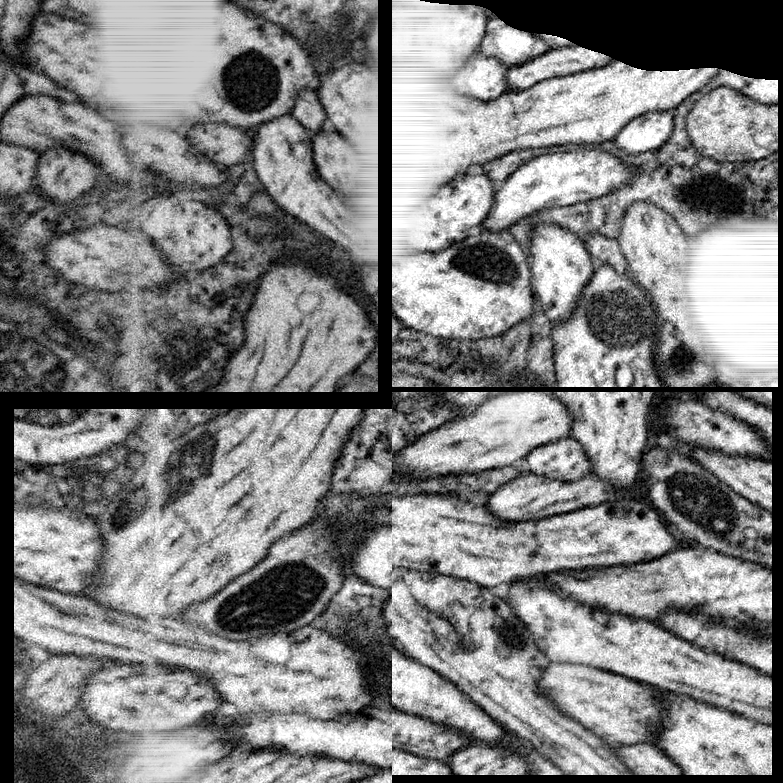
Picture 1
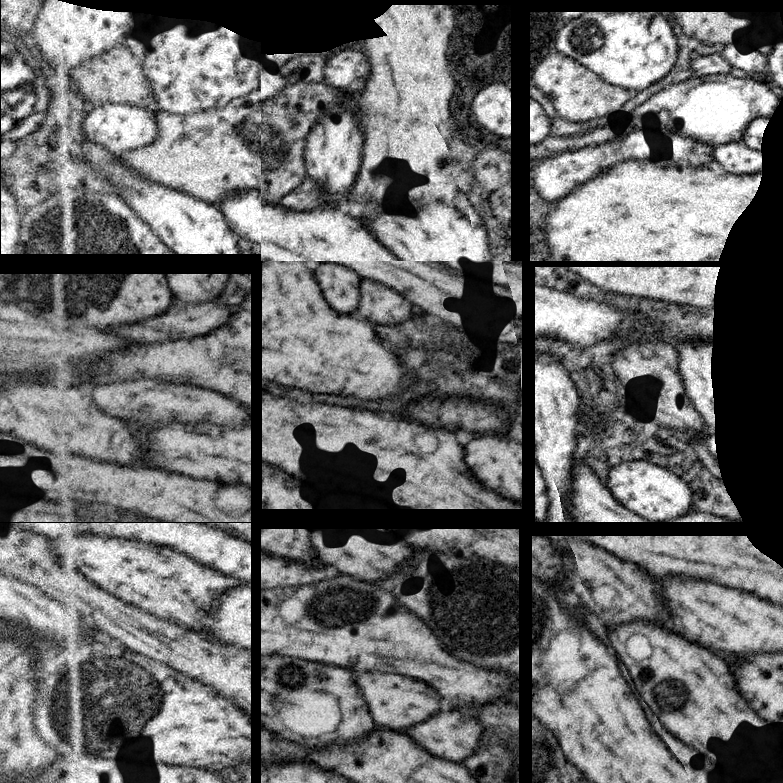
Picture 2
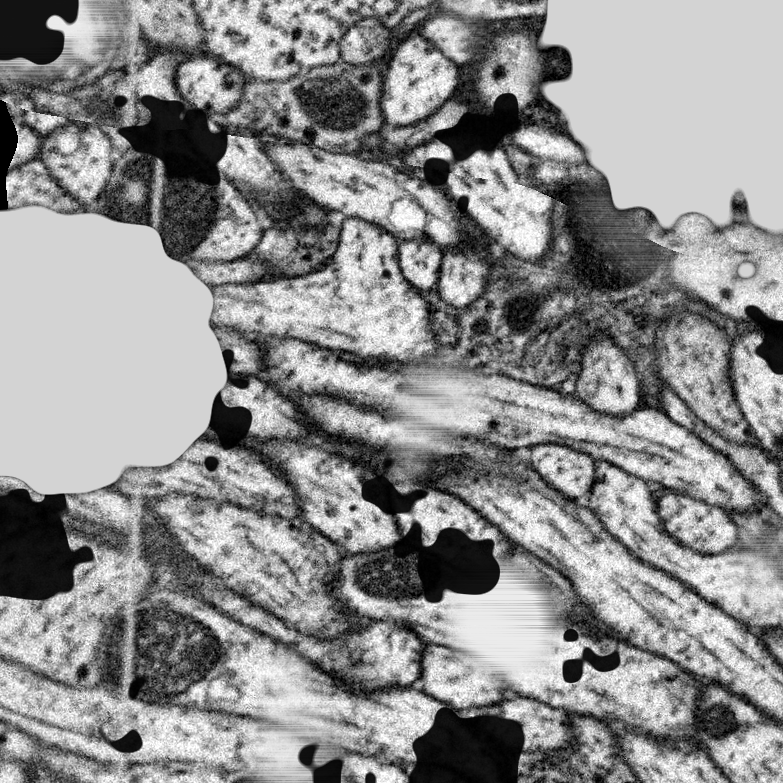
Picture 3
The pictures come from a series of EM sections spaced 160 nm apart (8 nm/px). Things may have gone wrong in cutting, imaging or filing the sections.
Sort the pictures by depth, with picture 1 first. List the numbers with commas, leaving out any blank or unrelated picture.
1, 3, 2

